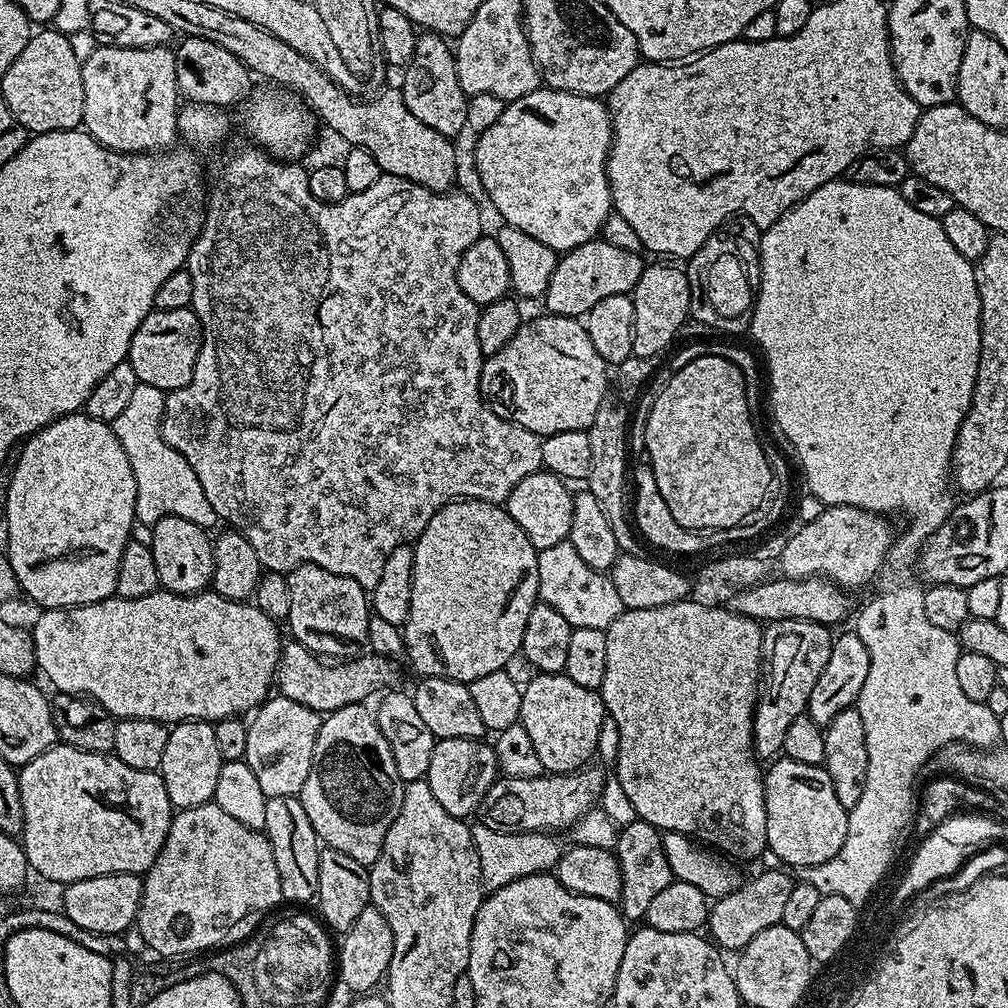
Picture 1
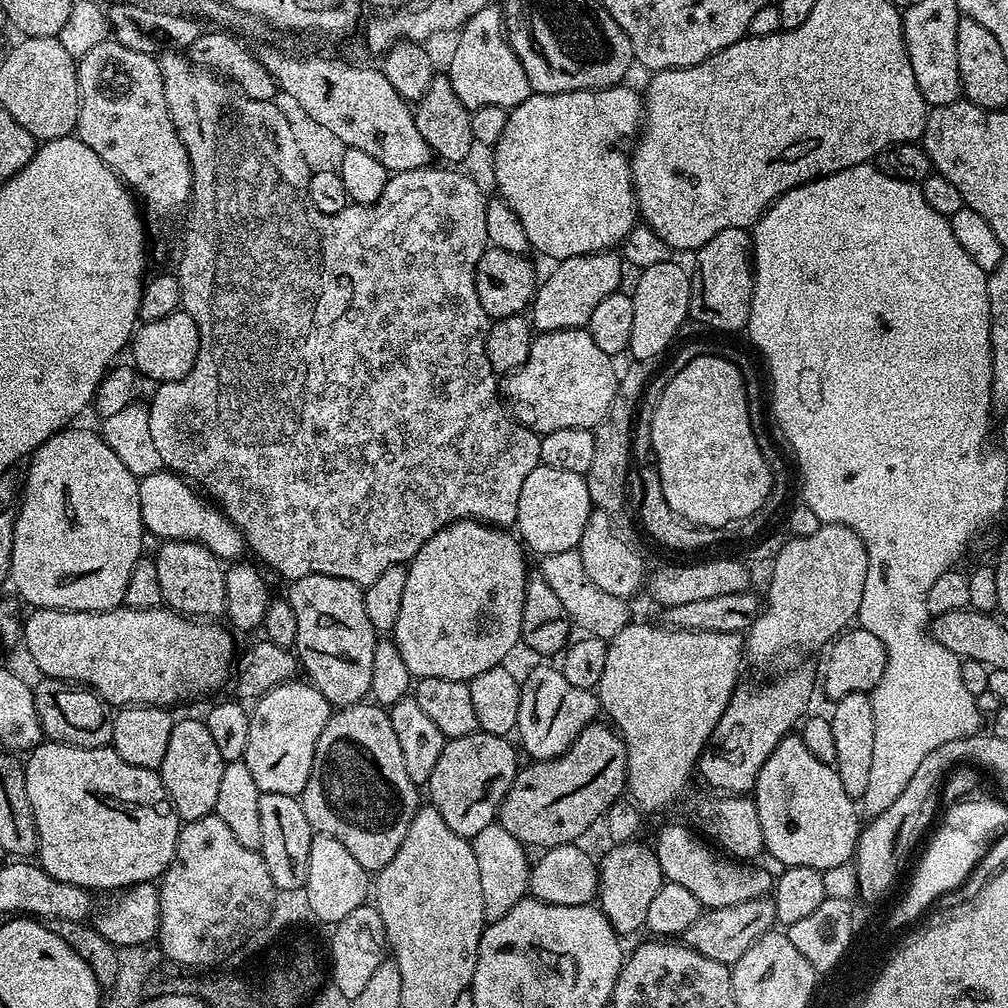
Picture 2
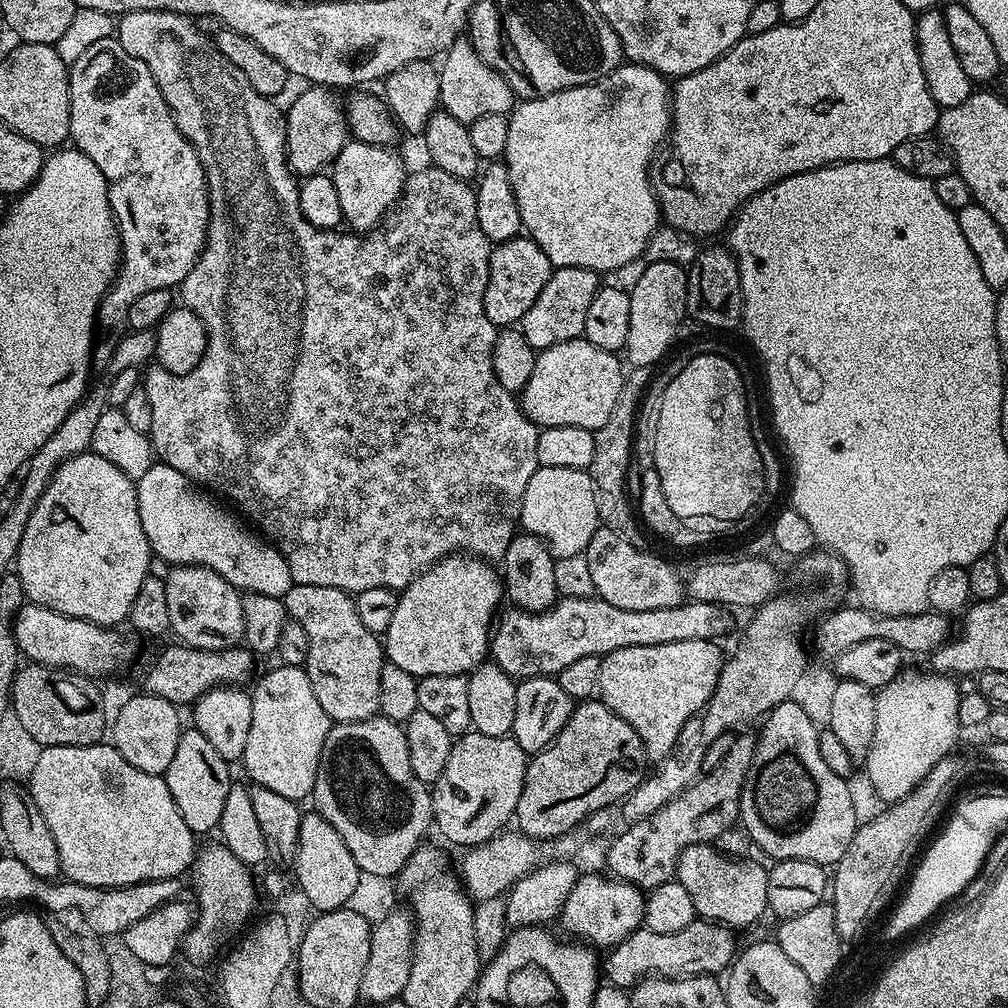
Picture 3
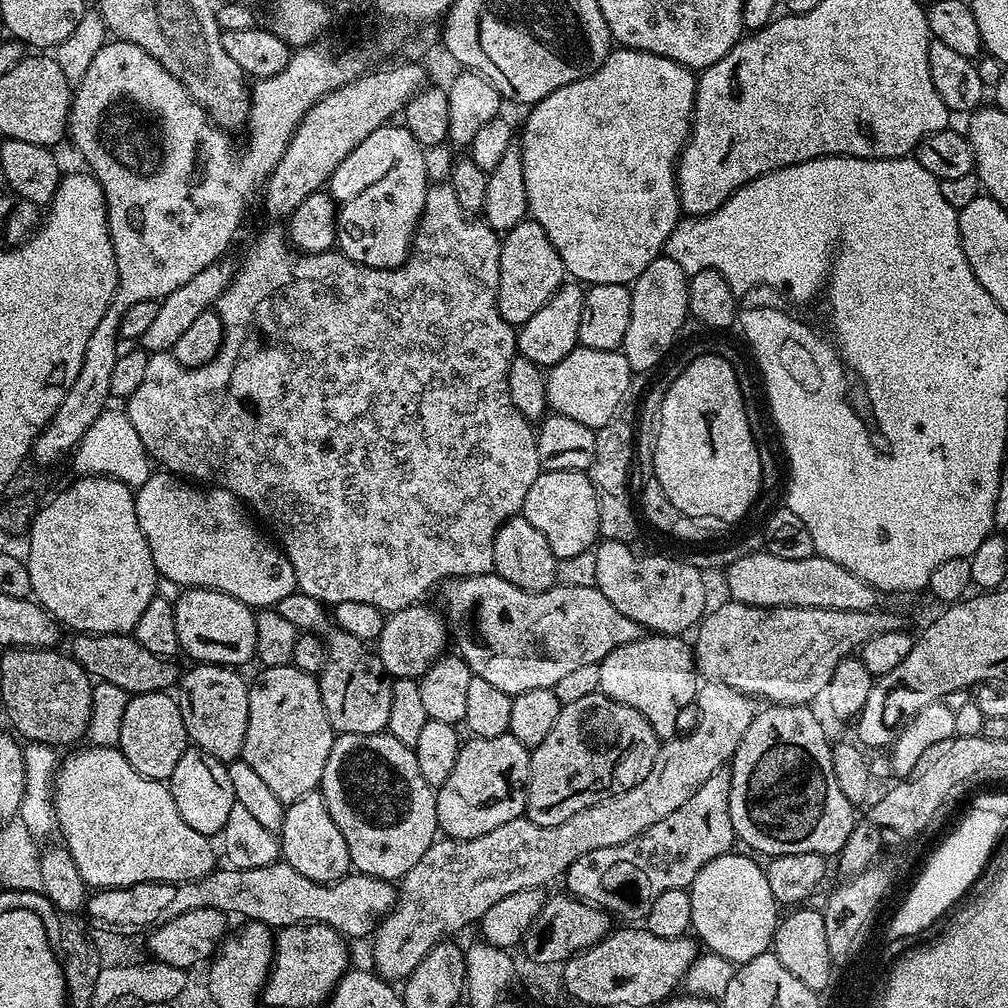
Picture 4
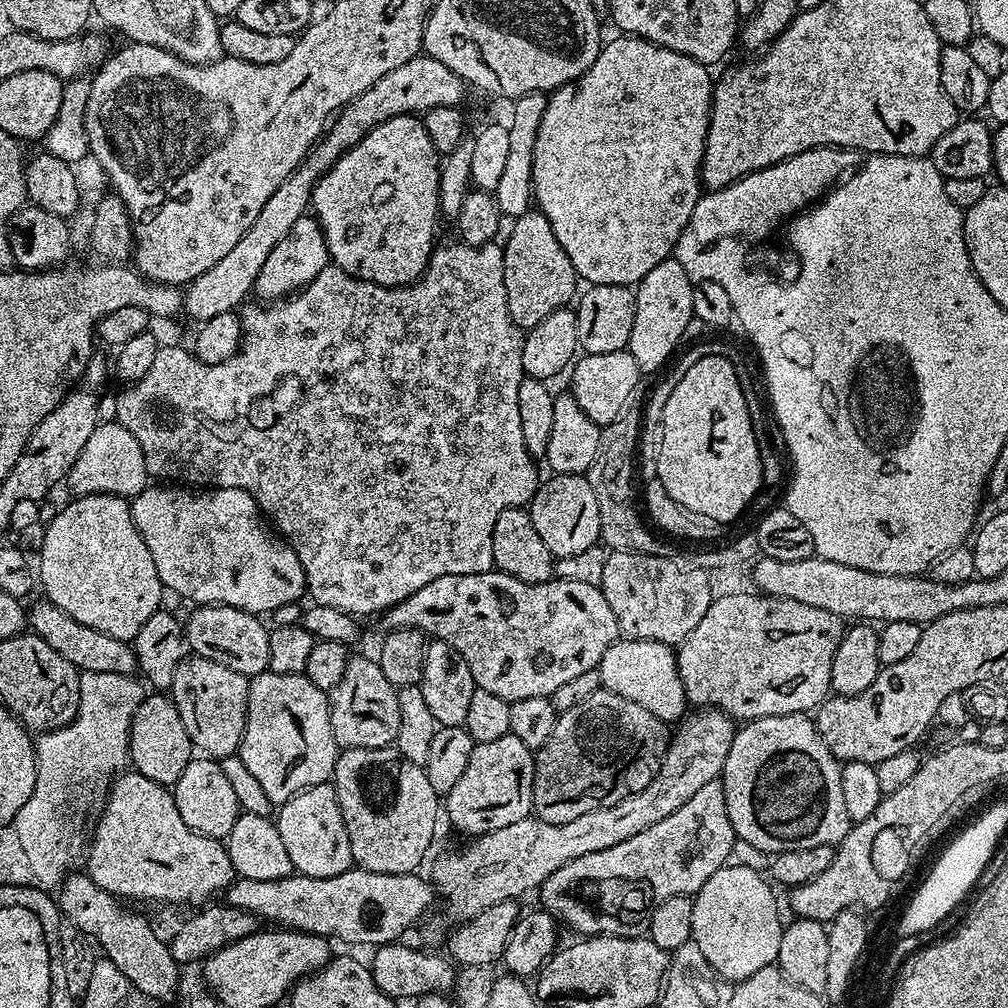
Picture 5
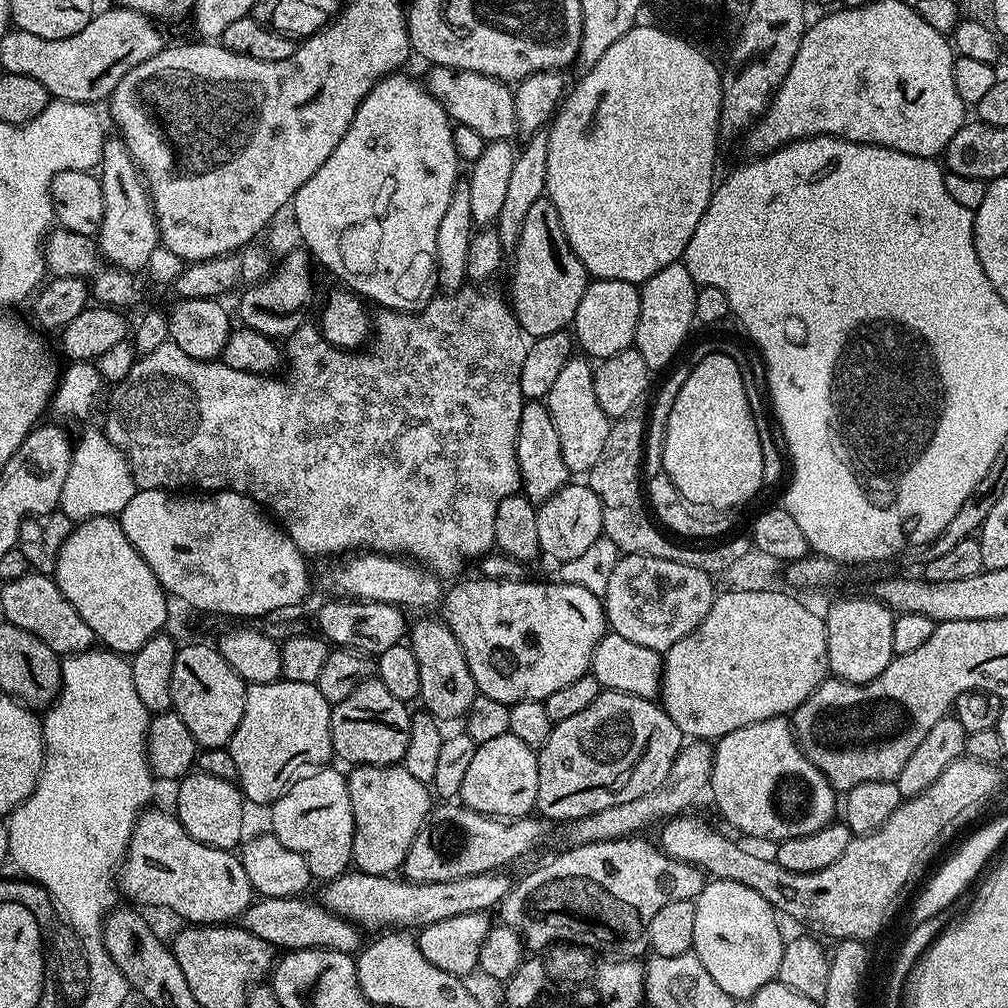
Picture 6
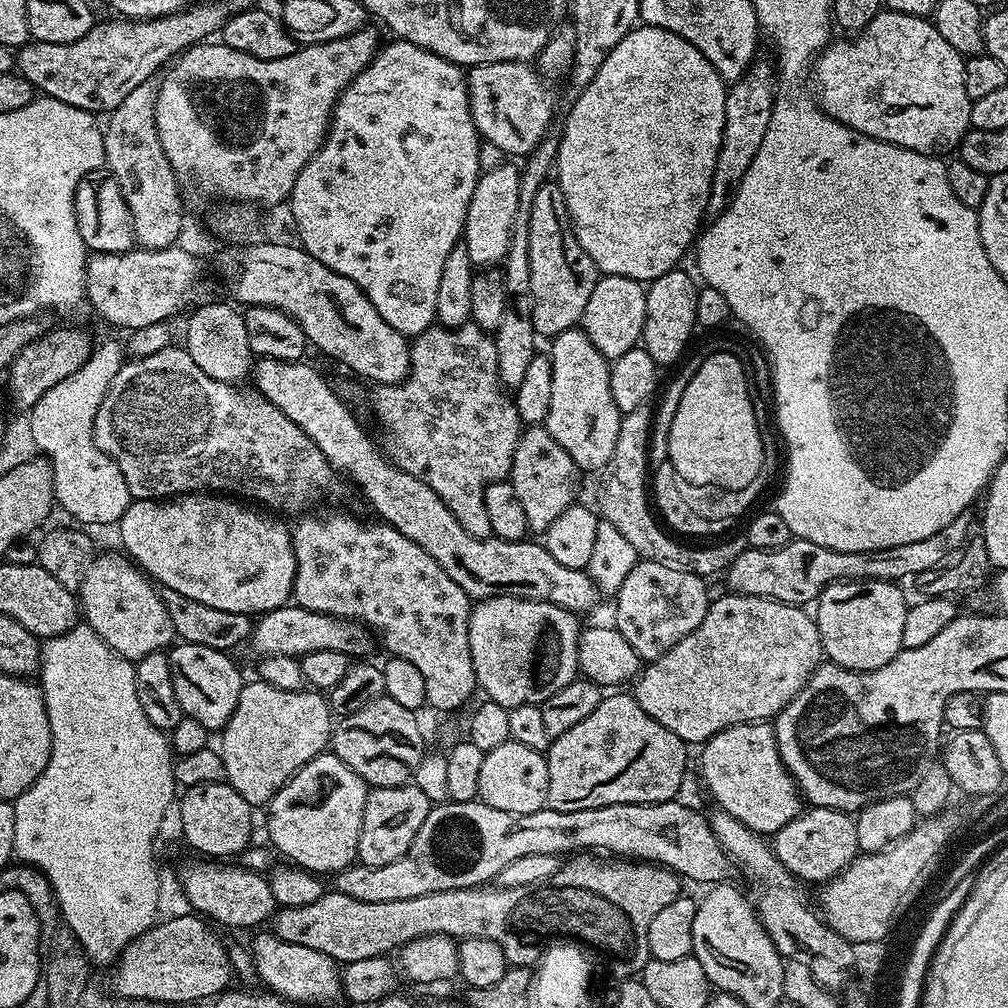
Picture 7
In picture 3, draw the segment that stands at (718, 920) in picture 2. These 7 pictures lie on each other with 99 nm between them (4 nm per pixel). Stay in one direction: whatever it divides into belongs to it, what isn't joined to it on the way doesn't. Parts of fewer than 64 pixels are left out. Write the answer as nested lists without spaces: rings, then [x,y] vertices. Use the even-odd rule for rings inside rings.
[[[698,918],[678,934],[654,934],[654,930],[641,927],[603,957],[602,972],[607,983],[614,988],[631,990],[649,974],[665,976],[711,976],[720,974],[738,955],[737,933],[733,929]]]

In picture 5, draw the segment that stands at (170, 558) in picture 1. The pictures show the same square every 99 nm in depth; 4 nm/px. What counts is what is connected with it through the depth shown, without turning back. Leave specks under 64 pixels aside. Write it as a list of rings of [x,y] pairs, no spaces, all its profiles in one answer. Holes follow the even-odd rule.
[[[201,604],[191,610],[193,612],[189,614],[188,620],[186,616],[186,644],[195,655],[210,658],[210,662],[218,662],[222,666],[230,666],[230,670],[249,678],[268,671],[270,662],[269,629],[264,628],[263,622],[260,621],[263,619],[257,613],[238,610],[234,606],[225,604]]]

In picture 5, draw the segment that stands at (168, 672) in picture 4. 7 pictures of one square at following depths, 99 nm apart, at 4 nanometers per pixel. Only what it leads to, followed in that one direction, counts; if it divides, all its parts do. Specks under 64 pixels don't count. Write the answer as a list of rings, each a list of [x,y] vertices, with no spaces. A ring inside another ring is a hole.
[[[40,598],[33,608],[27,609],[26,624],[35,635],[43,638],[46,646],[51,646],[56,653],[62,654],[62,658],[66,658],[66,662],[73,664],[81,674],[93,672],[131,676],[137,671],[136,653],[129,641],[110,638],[110,634],[102,634],[98,630],[90,630],[90,626],[82,626],[82,622],[74,622],[70,614],[58,610],[58,606],[46,598]]]

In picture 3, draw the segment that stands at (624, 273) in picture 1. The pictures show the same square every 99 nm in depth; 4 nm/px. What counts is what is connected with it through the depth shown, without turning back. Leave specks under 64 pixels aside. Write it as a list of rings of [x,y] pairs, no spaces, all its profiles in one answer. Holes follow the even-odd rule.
[[[566,266],[552,271],[546,286],[542,286],[542,294],[538,294],[534,306],[522,314],[518,325],[520,333],[537,350],[549,348],[558,342],[578,340],[584,335],[586,314],[590,311],[590,302],[594,302],[594,294],[602,286],[601,273],[578,266]]]

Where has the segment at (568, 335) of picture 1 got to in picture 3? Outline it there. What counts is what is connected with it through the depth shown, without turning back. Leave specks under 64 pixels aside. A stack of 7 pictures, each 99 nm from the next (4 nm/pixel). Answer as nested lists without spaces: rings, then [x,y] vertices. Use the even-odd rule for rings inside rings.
[[[583,338],[541,348],[536,354],[534,374],[530,374],[530,382],[526,382],[526,386],[518,393],[519,406],[526,414],[526,418],[530,418],[533,424],[540,428],[554,426],[578,426],[589,430],[601,428],[606,418],[614,414],[614,406],[622,394],[626,368],[622,360],[620,365],[619,359],[621,360],[621,357],[617,353],[602,350]]]

